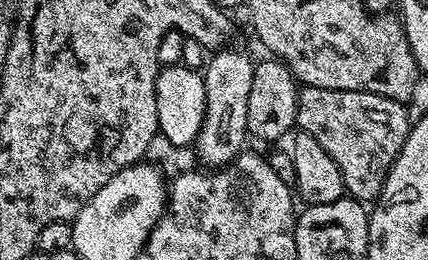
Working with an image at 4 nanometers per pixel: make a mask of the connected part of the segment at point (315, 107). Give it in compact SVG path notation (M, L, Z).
M303 86L297 100L297 126L333 156L337 168L341 168L344 191L357 202L371 204L382 192L391 166L412 128L407 109L404 103L373 92Z

